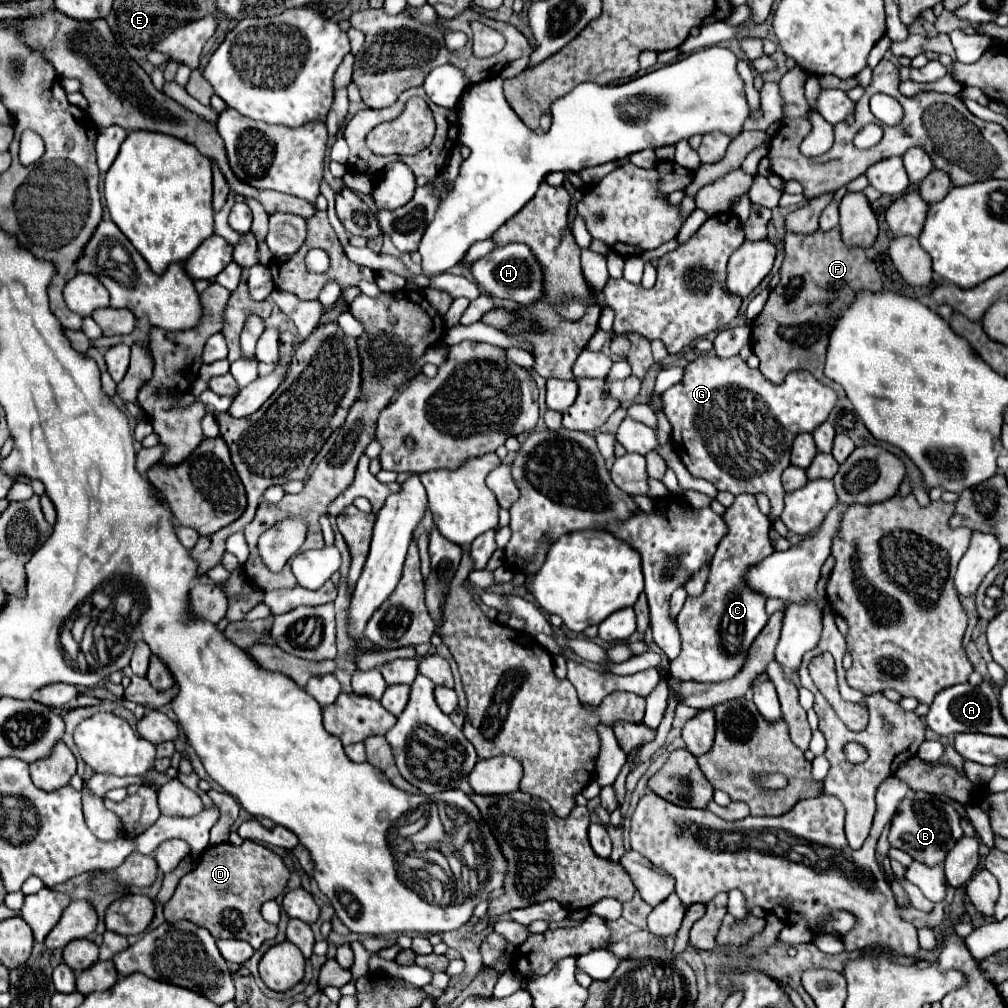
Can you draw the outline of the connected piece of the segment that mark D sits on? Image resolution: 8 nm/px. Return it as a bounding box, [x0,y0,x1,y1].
[165,839,289,951]

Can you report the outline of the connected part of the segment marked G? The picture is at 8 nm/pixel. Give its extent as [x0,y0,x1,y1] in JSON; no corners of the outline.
[663,355,837,521]

